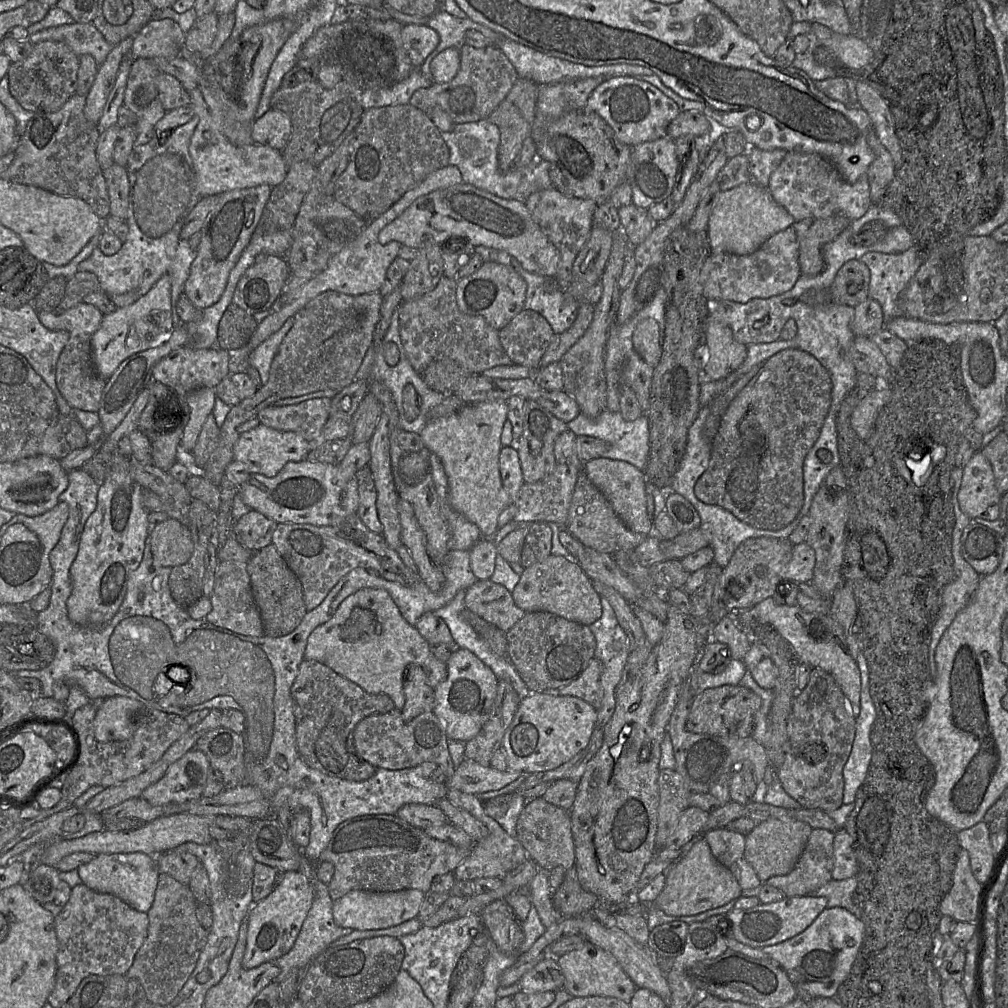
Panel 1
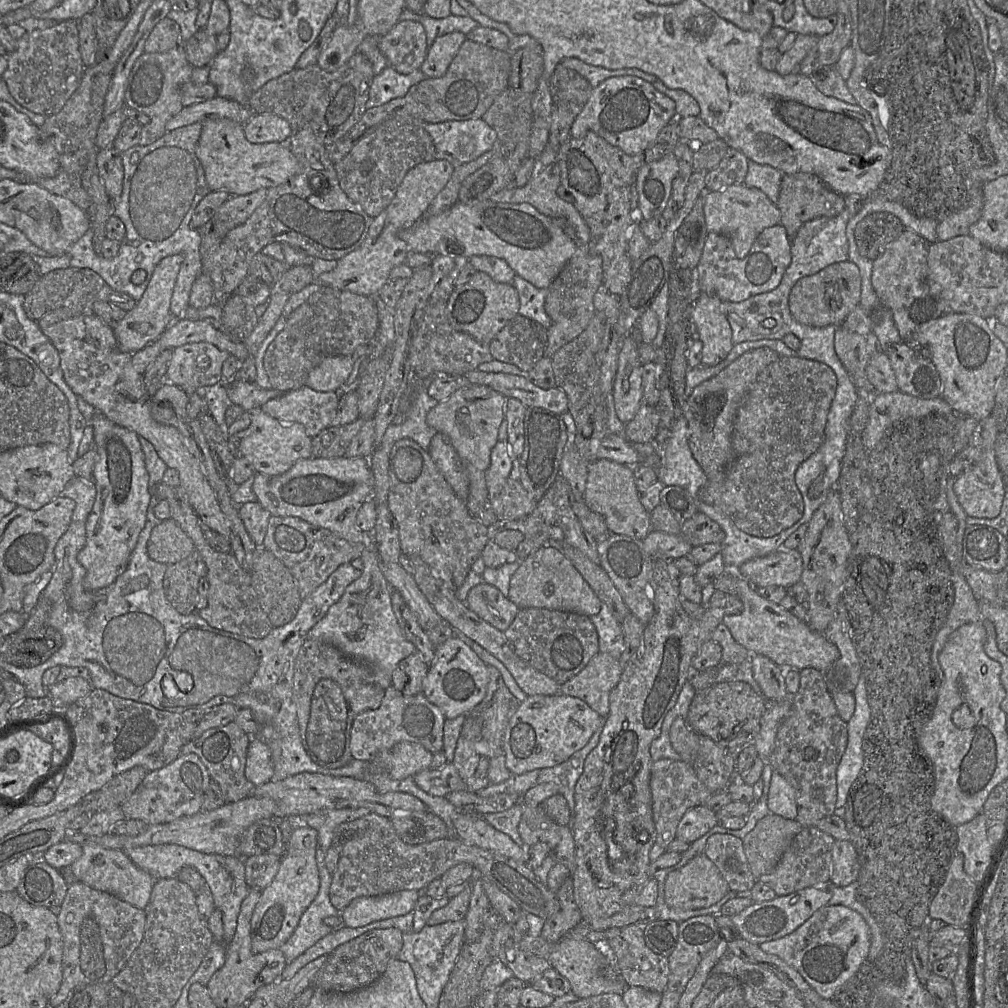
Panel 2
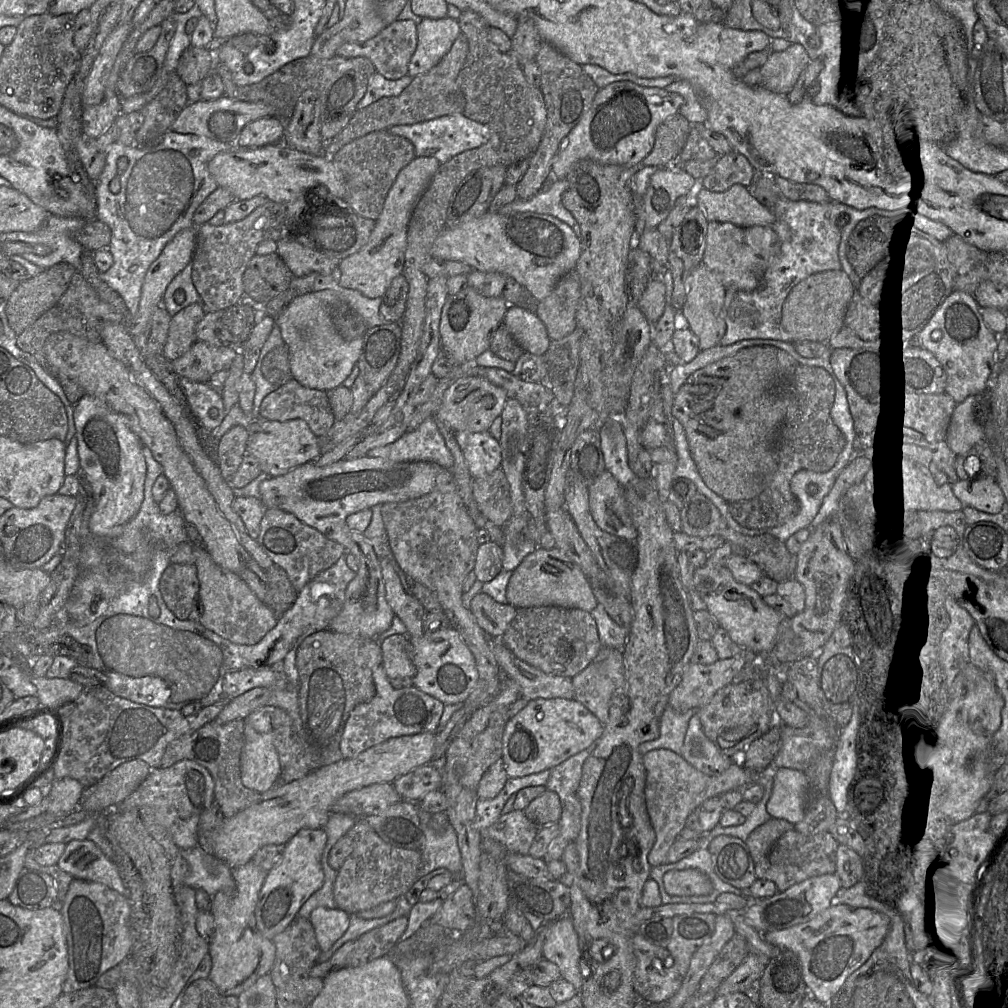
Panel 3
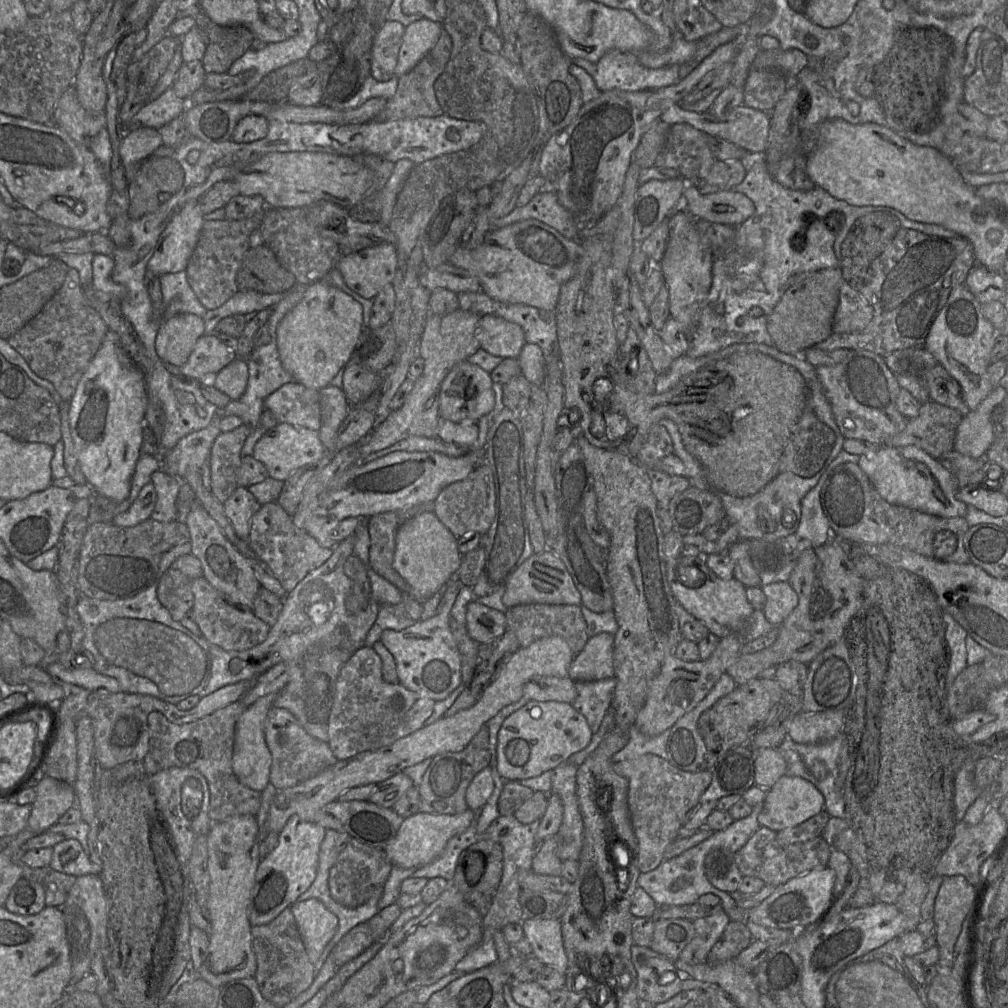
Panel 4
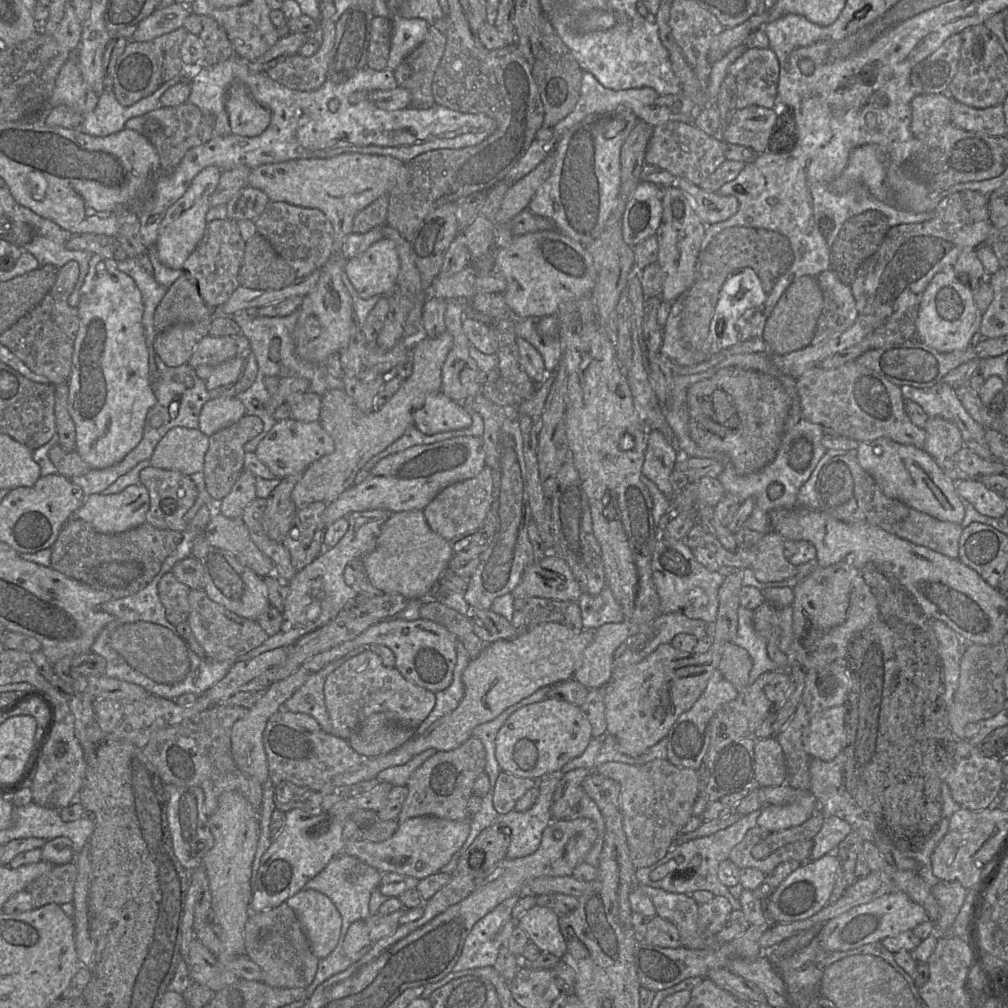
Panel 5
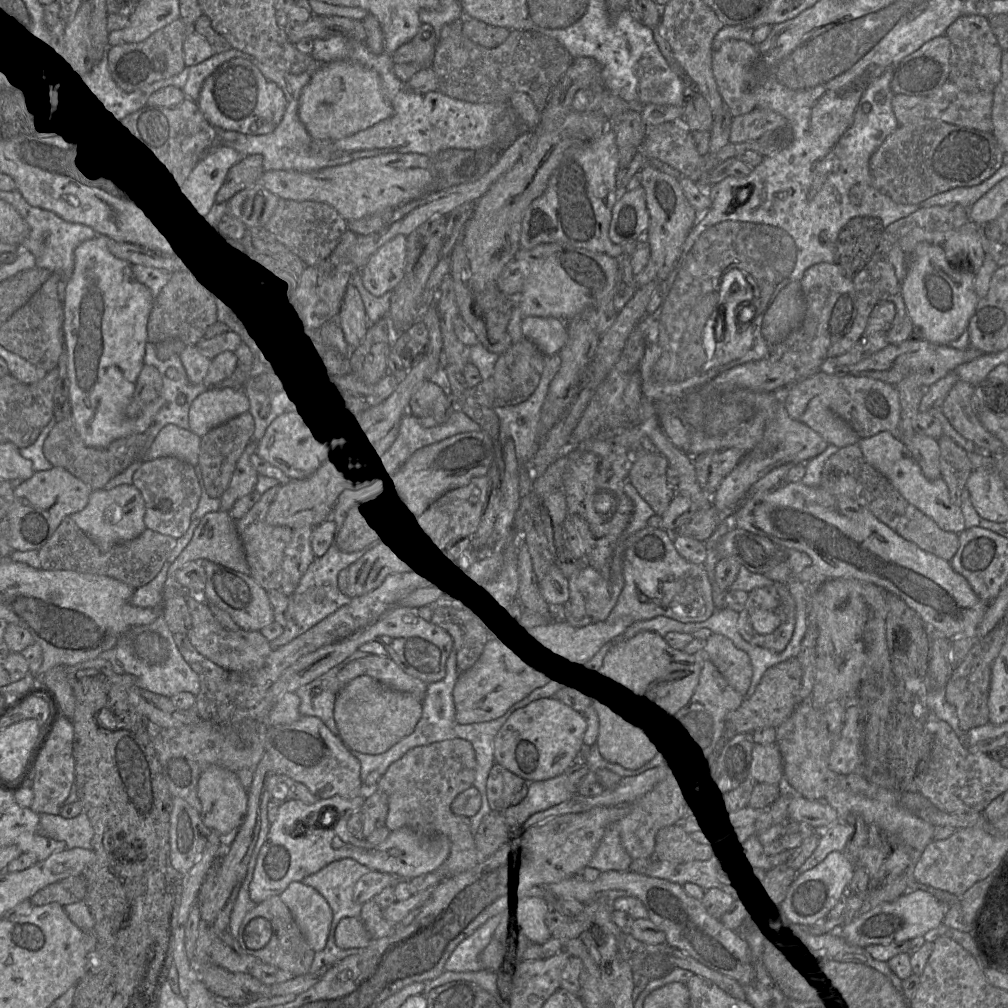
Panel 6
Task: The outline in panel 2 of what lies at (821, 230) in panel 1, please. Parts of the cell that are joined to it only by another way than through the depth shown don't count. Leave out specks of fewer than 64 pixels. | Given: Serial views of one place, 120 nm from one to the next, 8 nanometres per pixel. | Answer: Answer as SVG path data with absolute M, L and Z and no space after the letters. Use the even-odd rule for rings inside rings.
M782 176L777 207L781 214L780 223L785 227L790 238L794 237L799 228L806 222L818 217L835 217L845 209L845 198L827 186L819 192L812 192L800 187L791 176Z

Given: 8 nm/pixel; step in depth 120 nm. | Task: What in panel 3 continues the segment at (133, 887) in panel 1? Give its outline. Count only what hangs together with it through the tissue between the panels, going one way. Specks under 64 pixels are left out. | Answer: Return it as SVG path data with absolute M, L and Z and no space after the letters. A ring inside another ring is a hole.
M89 839L68 842L57 866L74 879L104 884L129 898L115 863Z

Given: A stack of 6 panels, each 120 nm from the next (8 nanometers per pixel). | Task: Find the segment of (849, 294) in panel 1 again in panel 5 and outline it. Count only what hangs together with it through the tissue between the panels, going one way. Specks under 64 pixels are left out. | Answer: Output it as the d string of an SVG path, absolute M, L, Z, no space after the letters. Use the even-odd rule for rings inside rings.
M801 276L790 284L768 317L763 338L769 354L785 355L811 344L823 307L823 295L816 277Z

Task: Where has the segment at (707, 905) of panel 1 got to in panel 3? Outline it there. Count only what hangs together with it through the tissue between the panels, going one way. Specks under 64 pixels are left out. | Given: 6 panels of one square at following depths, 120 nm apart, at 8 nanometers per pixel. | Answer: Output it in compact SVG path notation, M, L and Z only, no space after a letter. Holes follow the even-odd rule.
M698 869L668 871L662 882L670 896L703 896L713 891L709 877Z

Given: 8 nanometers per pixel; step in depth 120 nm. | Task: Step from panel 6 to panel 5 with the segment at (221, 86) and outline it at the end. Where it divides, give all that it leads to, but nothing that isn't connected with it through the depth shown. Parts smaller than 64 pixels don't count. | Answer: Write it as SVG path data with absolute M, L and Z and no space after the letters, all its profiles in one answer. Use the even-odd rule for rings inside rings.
M233 83L229 87L224 104L233 135L259 136L270 124L270 111L258 104L242 83Z

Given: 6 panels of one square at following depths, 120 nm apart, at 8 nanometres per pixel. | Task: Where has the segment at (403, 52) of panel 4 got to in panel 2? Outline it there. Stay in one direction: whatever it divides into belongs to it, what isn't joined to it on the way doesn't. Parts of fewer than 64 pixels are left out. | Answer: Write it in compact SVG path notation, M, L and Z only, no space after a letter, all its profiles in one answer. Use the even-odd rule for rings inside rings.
M452 32L436 38L428 48L419 70L427 78L442 77L465 39L466 34L461 32Z

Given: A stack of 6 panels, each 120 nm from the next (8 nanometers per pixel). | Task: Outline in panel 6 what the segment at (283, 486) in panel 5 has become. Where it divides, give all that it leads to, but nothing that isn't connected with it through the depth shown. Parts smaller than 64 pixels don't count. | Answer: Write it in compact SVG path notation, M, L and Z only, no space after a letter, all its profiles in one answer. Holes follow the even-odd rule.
M276 485L261 494L260 499L253 507L243 517L235 521L249 566L249 574L266 591L280 589L284 552L293 532L293 529L287 526L273 526L266 521L268 509L280 486Z

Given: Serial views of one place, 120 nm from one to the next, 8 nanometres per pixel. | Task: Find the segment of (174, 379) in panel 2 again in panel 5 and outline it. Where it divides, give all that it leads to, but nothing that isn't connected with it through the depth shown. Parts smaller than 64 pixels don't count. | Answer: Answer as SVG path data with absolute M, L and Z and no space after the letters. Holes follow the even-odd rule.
M206 335L194 348L188 364L194 369L199 365L210 365L214 368L236 354L237 343L233 336L214 337Z

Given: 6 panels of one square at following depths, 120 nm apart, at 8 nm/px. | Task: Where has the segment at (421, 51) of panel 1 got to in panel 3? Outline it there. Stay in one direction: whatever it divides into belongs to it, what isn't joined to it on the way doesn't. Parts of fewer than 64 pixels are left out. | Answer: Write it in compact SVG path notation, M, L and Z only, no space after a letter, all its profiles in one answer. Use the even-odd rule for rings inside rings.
M396 20L375 37L362 43L347 43L337 50L340 57L363 57L375 67L375 72L388 80L398 80L408 75L408 65L417 47L417 27L411 20Z

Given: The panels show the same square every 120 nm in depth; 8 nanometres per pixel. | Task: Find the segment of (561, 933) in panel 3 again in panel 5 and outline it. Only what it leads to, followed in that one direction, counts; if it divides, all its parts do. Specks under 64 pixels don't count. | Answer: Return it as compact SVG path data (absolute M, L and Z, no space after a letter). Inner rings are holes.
M538 905L523 913L516 921L541 952L553 954L560 960L567 959L565 939L560 932L559 916L552 910Z

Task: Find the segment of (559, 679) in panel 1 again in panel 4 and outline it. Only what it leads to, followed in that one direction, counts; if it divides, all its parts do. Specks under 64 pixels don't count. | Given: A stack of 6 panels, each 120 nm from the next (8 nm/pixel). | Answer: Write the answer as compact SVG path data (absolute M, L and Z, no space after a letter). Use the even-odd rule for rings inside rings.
M520 604L509 607L505 612L507 630L517 637L519 646L524 648L536 640L550 636L560 636L577 655L589 639L587 626L579 605Z

